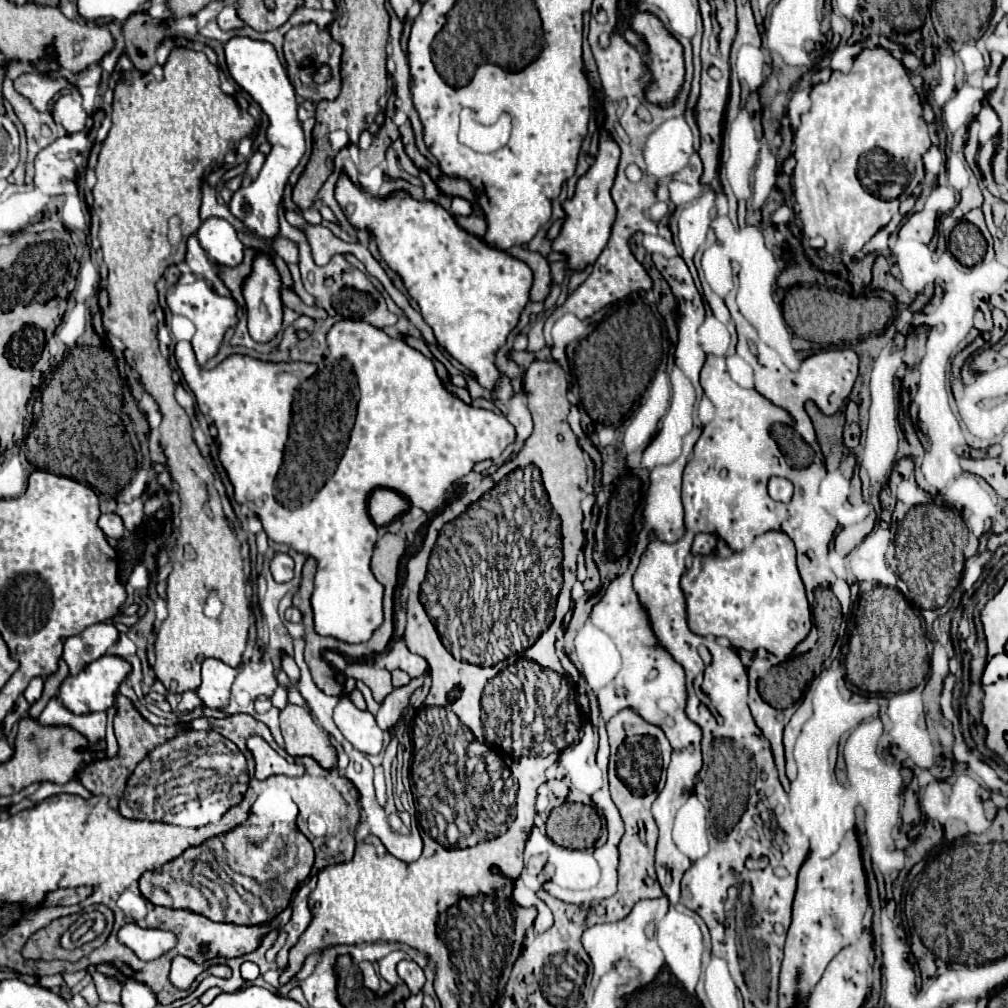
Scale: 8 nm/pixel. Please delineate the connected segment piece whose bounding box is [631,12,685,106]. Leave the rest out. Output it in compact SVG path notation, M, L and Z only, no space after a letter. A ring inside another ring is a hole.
M637 12L631 16L631 28L641 34L649 46L649 70L655 76L655 82L647 88L647 100L655 102L655 104L663 104L669 106L671 100L675 98L675 94L681 90L683 84L683 76L685 76L685 68L683 68L683 48L681 44L671 38L671 34L665 30L665 26L659 22L659 18L655 18L651 12Z

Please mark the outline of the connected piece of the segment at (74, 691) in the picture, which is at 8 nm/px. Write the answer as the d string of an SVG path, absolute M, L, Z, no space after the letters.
M105 654L99 660L85 666L77 676L67 676L59 686L57 698L73 714L91 714L91 712L107 710L115 704L117 688L129 676L129 672L131 672L131 666L129 666L127 660L113 656L113 654Z

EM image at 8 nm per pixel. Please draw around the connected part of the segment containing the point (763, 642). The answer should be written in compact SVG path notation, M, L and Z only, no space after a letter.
M767 532L745 550L725 558L695 556L691 568L681 578L681 590L685 594L689 628L699 636L725 636L735 648L745 648L749 652L765 648L777 658L787 658L811 630L811 610L795 564L795 546L785 532Z

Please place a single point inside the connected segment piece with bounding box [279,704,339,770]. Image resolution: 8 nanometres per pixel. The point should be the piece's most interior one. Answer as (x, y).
(303, 736)

